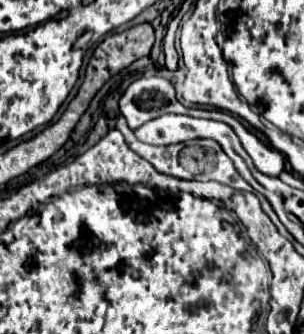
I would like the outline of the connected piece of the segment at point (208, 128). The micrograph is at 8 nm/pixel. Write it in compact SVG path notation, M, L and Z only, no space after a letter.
M166 114L160 118L154 118L140 128L134 130L136 138L146 144L174 144L182 140L194 140L194 138L216 138L220 144L222 140L230 140L234 152L244 152L240 148L240 142L234 136L234 130L224 122L212 122L212 120L198 120L190 116L178 116L178 114Z

